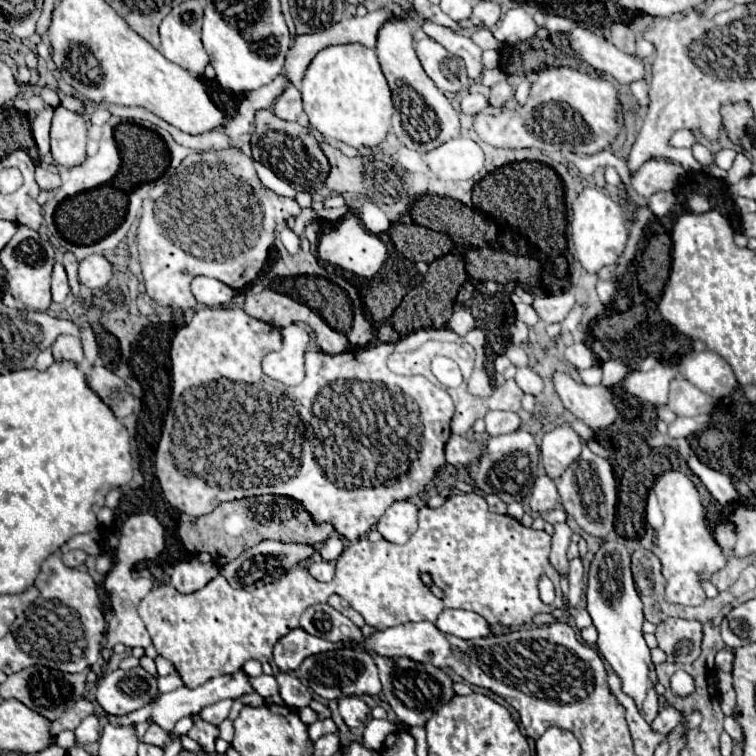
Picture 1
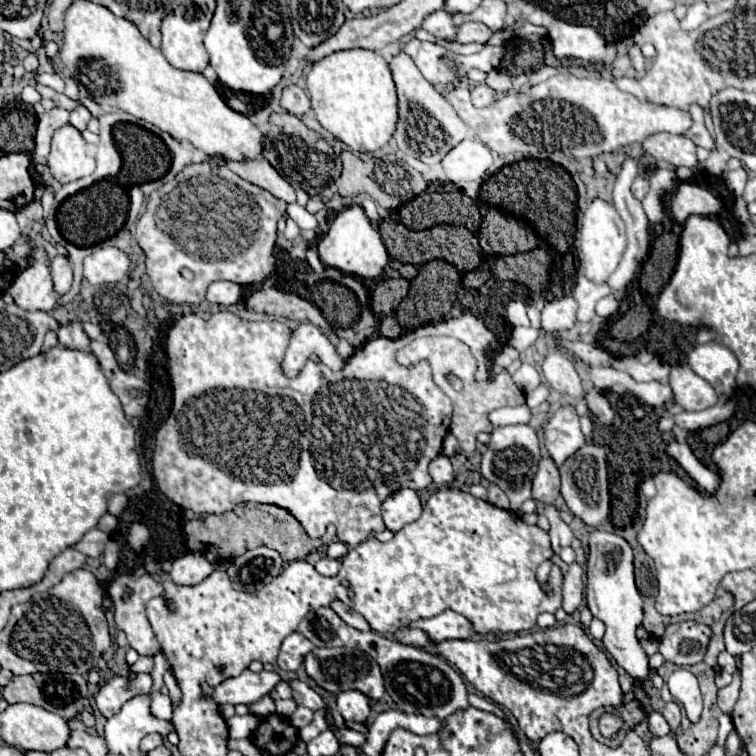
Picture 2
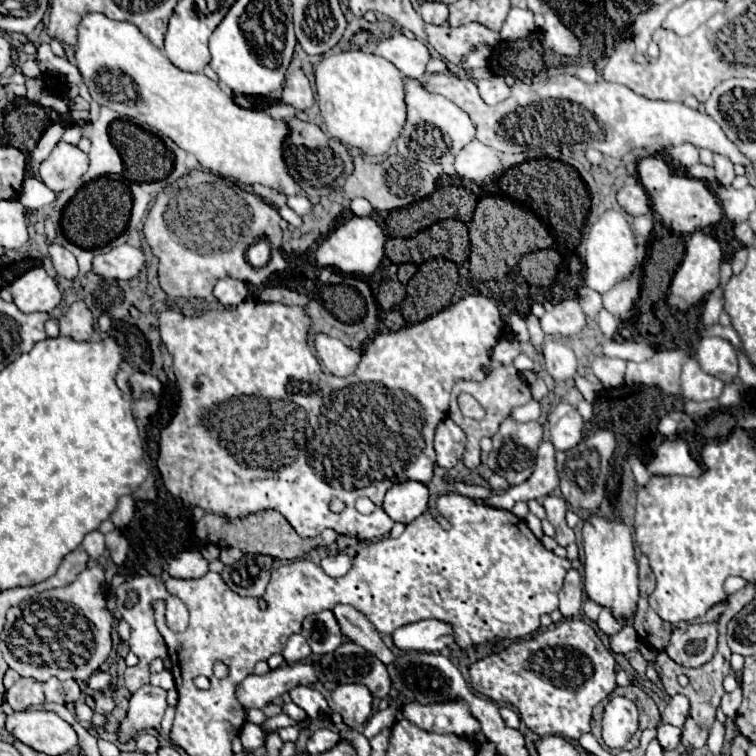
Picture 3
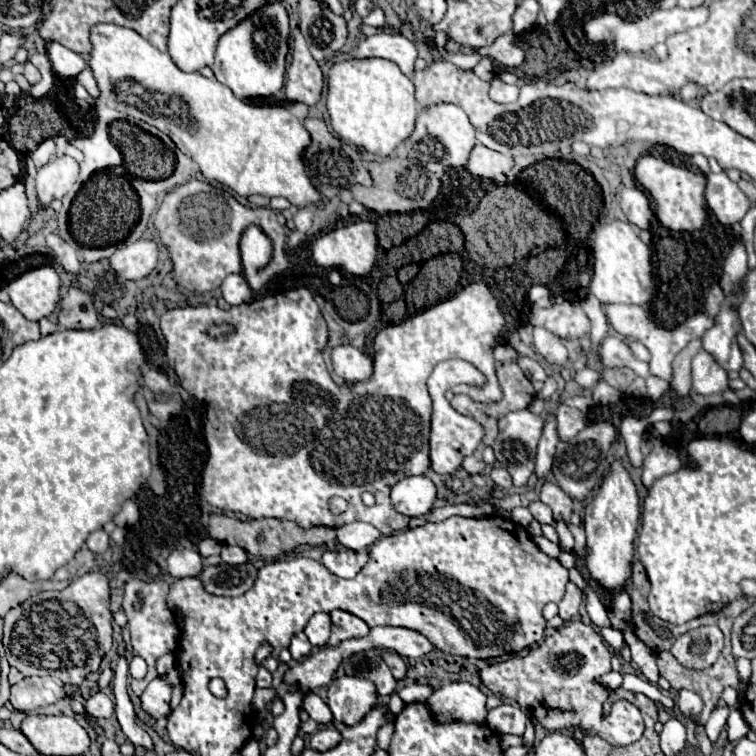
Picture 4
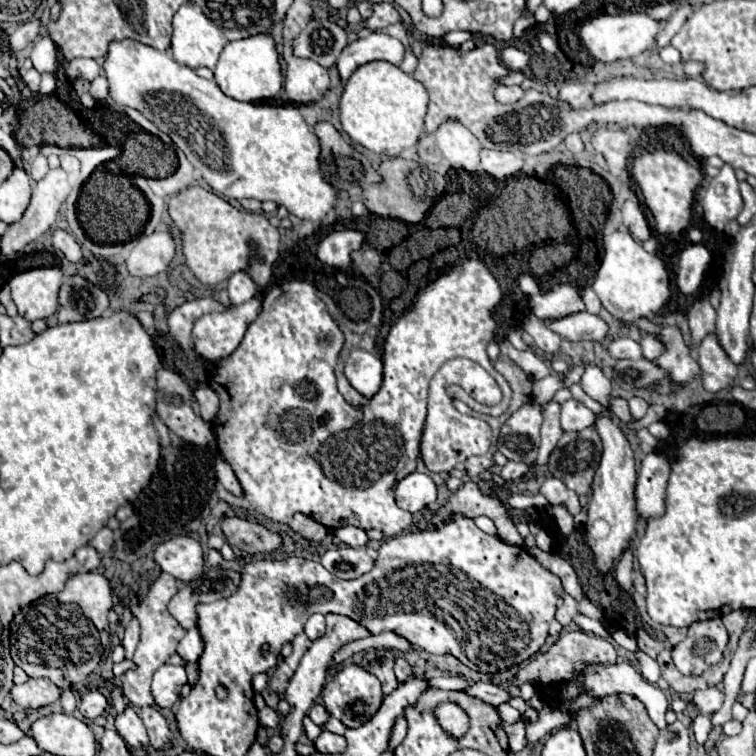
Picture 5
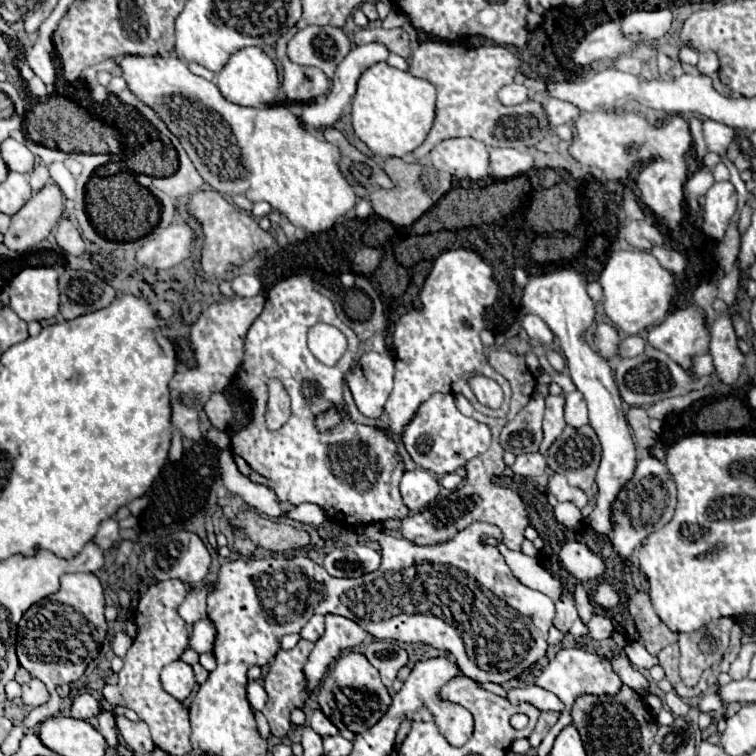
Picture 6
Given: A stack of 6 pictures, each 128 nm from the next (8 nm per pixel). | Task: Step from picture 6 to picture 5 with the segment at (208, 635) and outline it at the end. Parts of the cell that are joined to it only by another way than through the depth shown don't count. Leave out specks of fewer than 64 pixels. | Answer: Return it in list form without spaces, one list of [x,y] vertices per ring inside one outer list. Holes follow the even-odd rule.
[[[192,628],[186,632],[186,636],[180,640],[178,650],[176,650],[186,662],[198,662],[198,658],[204,652],[204,640],[200,636],[198,628]]]

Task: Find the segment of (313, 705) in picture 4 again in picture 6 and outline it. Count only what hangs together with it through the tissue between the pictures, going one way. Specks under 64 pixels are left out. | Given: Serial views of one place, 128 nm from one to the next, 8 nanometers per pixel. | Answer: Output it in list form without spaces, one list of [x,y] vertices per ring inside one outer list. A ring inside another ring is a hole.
[[[314,710],[312,718],[310,718],[310,728],[312,728],[316,734],[320,734],[322,738],[326,738],[326,736],[336,736],[336,734],[338,734],[338,728],[336,728],[320,710]]]

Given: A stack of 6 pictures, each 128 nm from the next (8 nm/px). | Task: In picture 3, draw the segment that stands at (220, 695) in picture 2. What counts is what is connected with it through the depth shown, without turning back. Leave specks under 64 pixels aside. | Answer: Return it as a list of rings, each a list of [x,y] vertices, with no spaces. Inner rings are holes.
[[[296,662],[286,664],[284,668],[270,670],[266,676],[248,676],[240,684],[240,704],[244,708],[264,708],[268,702],[276,700],[284,692],[290,692],[296,686],[310,686],[320,678],[320,668],[316,662]]]

